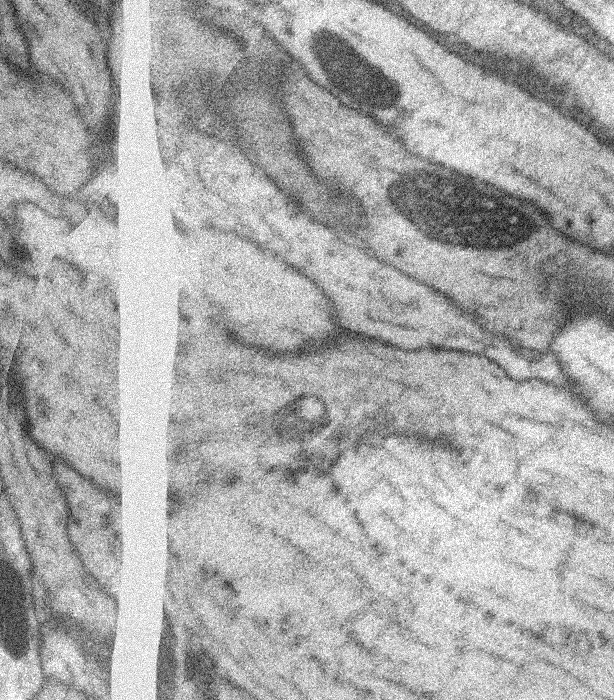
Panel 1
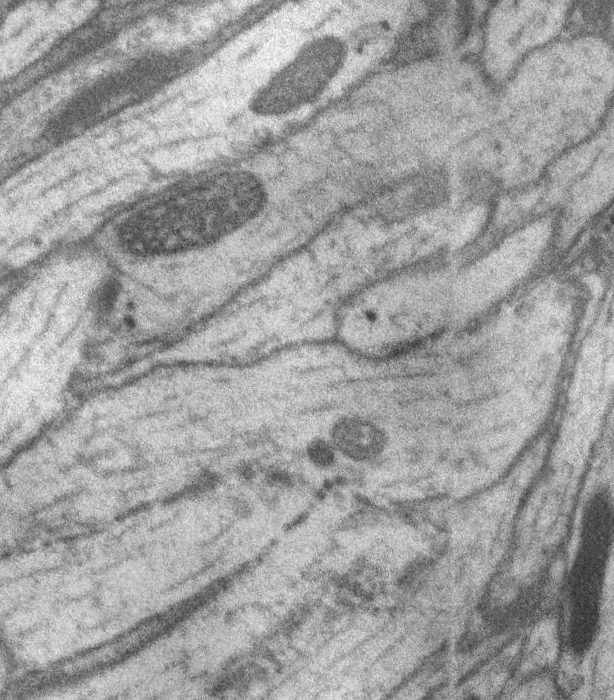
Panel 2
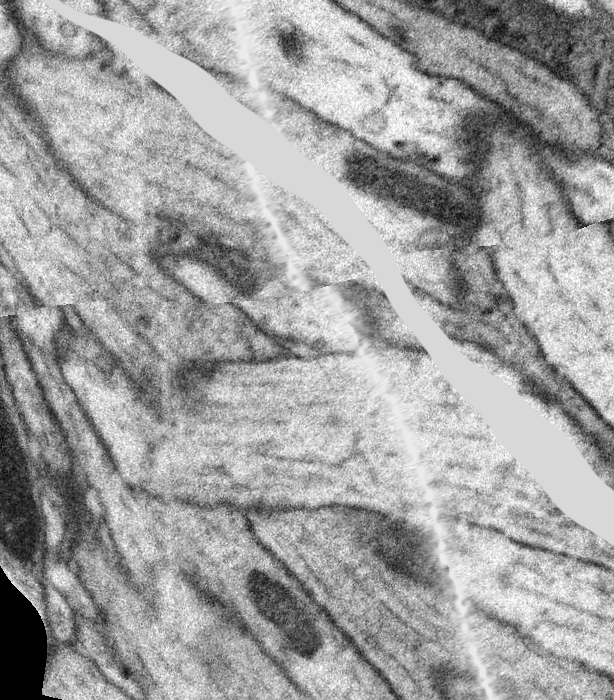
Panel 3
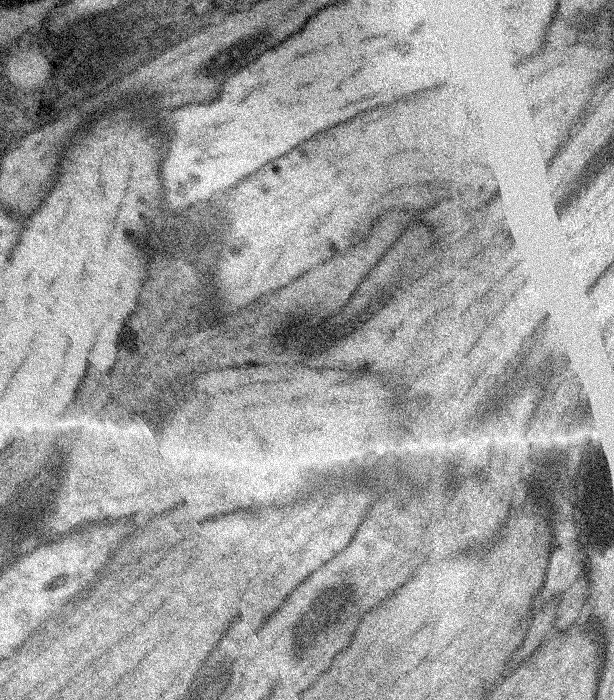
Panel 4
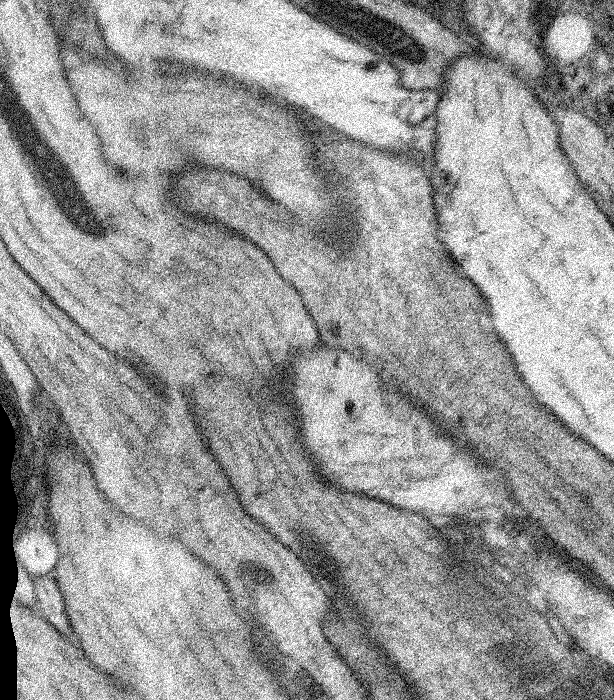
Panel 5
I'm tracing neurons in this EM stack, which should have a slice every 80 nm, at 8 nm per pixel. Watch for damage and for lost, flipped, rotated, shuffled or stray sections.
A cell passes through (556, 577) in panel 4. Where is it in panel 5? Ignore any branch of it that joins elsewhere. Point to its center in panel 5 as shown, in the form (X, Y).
(36, 549)

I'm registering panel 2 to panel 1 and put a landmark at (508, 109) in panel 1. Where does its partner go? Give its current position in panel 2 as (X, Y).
(135, 124)

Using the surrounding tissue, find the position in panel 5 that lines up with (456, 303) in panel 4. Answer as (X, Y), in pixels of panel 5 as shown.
(169, 281)

